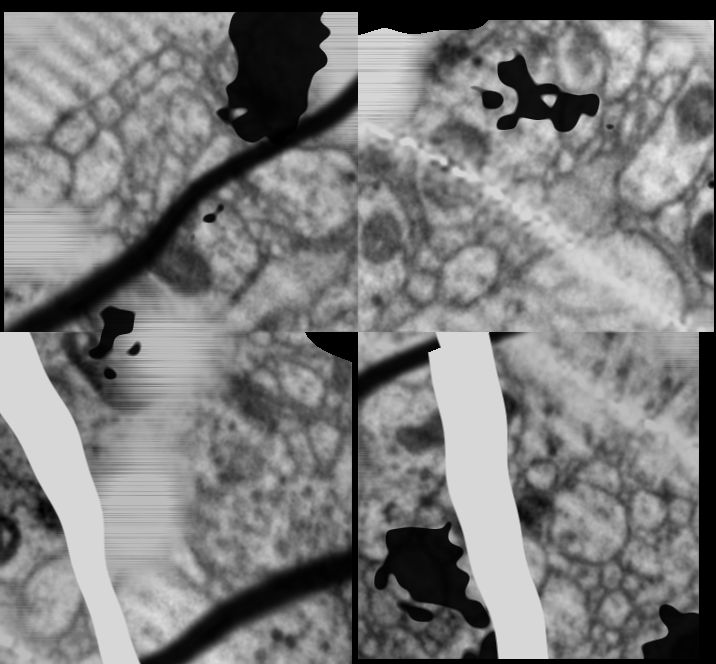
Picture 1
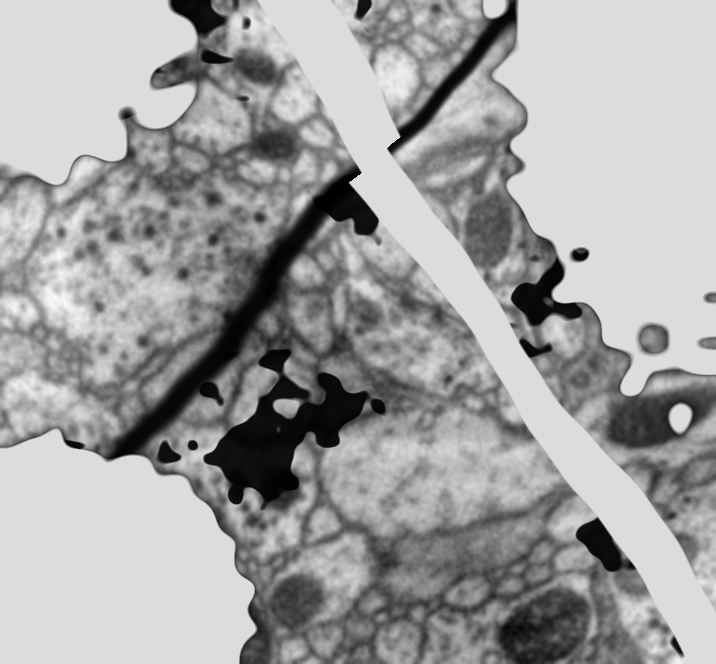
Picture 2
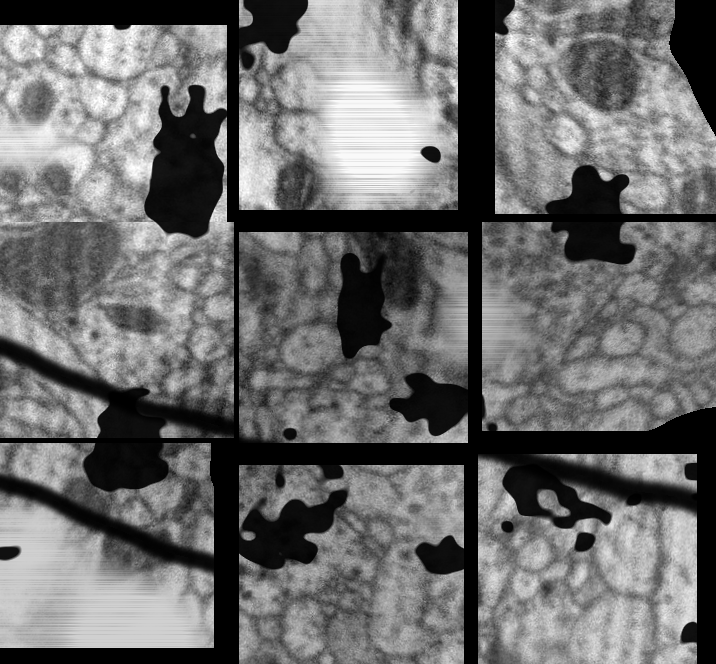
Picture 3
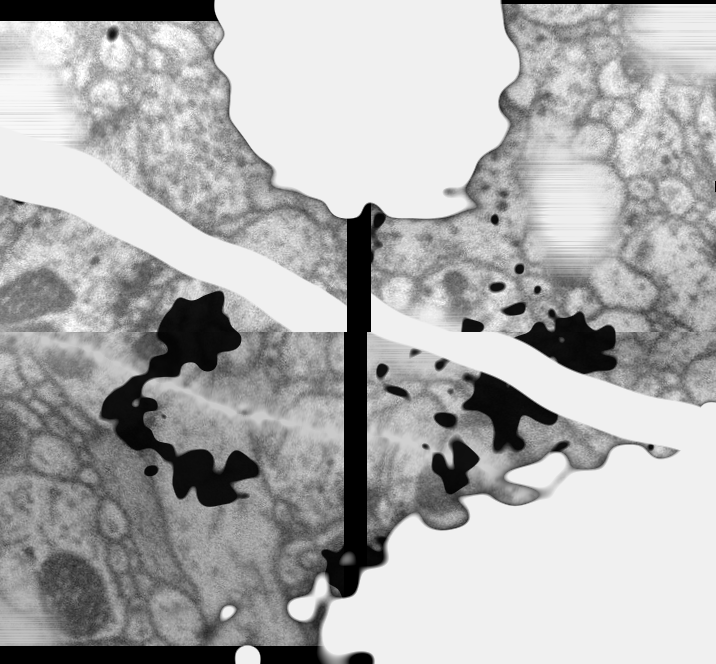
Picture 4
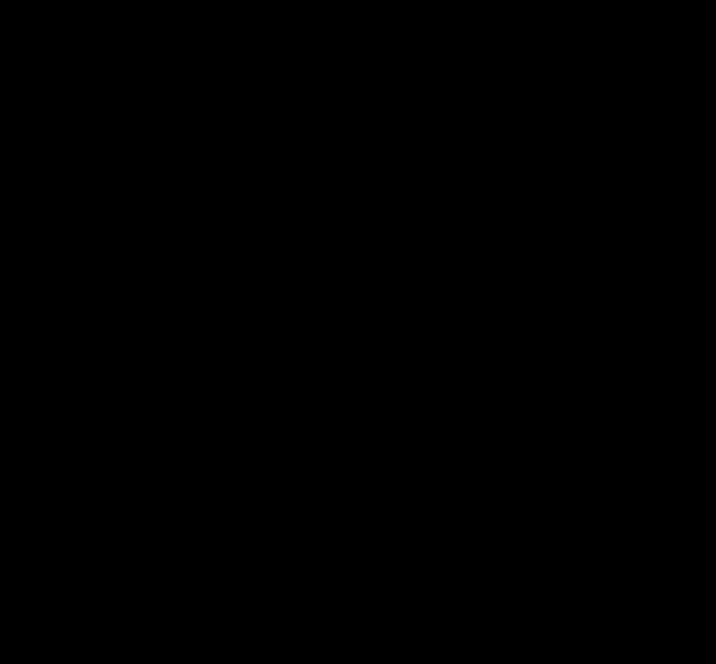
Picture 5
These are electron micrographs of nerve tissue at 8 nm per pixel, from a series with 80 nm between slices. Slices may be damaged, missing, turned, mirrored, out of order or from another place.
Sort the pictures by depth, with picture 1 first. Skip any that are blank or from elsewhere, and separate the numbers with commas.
1, 4, 2, 3

